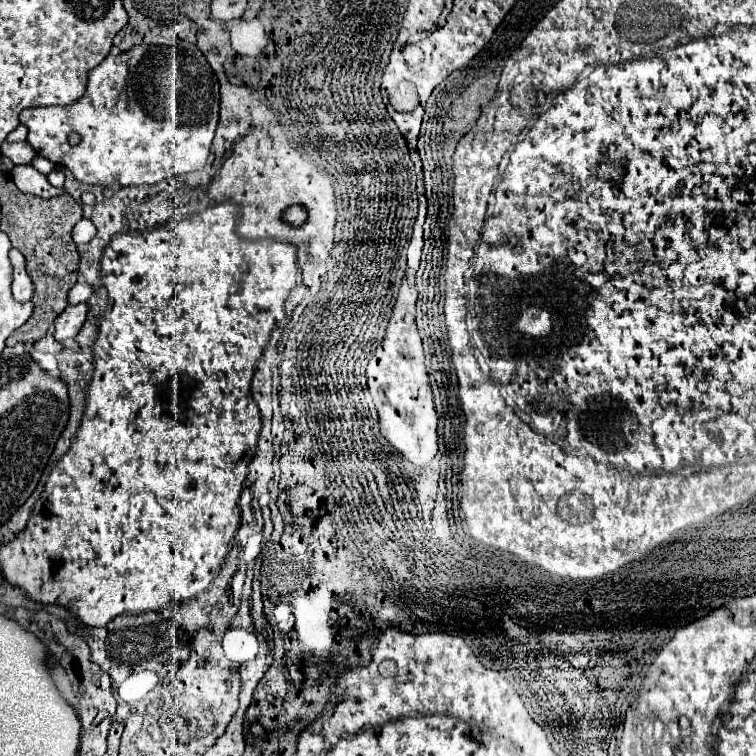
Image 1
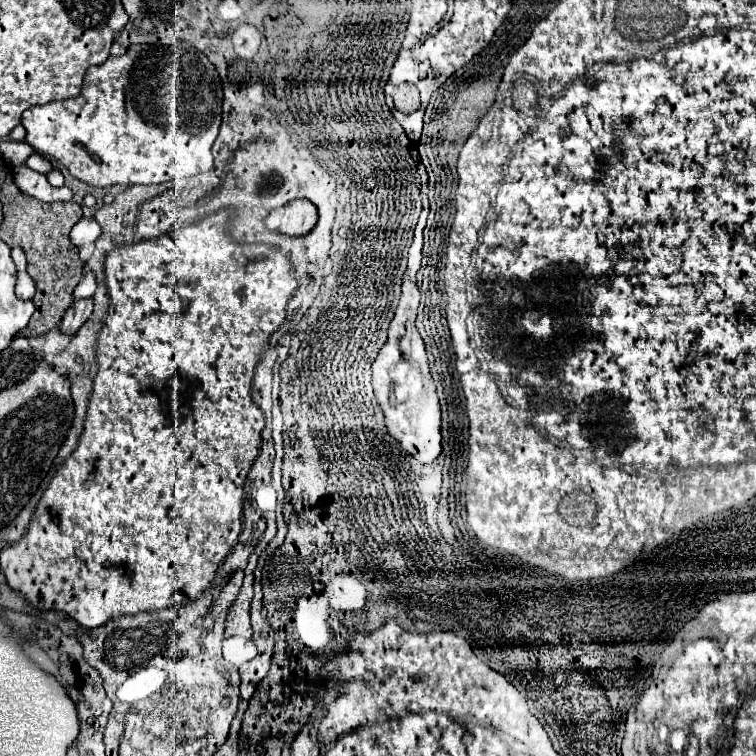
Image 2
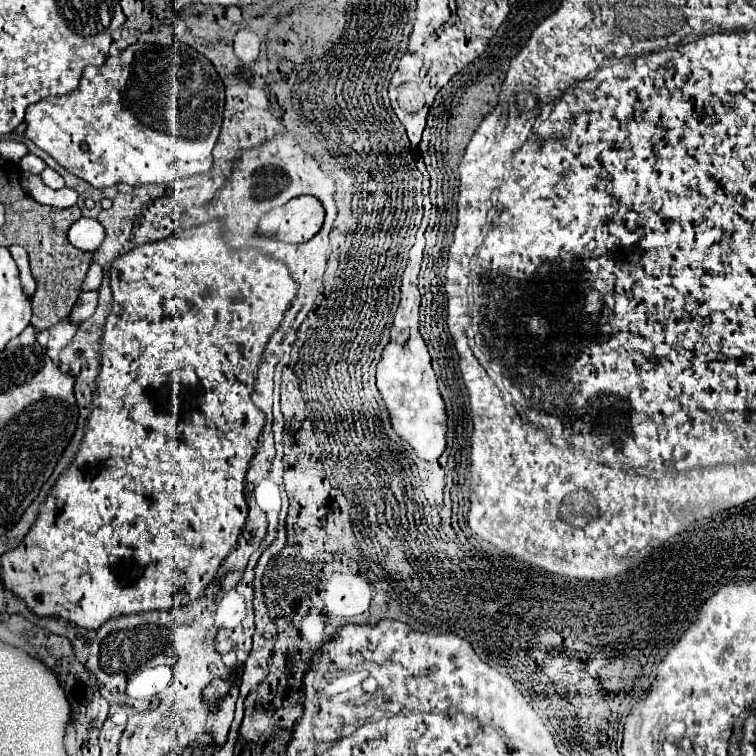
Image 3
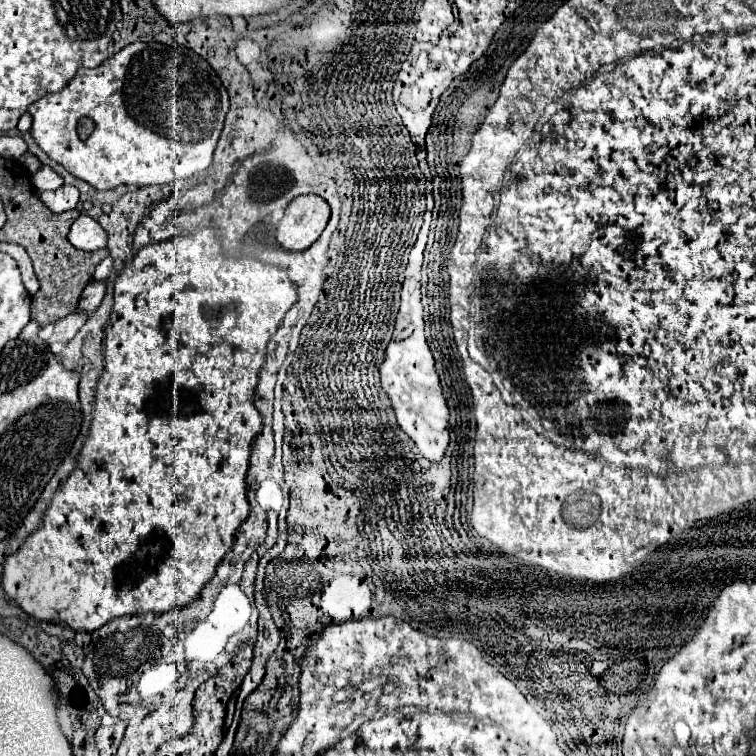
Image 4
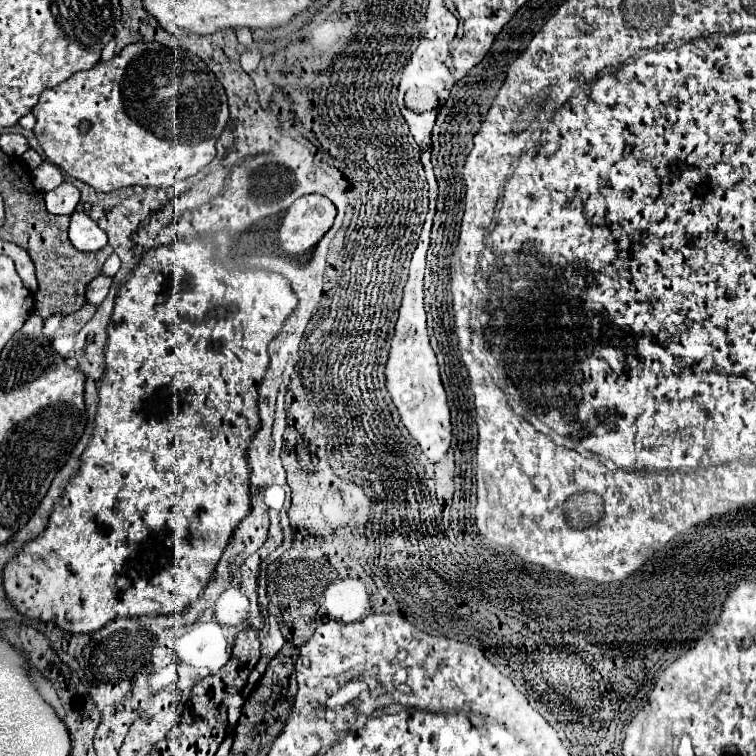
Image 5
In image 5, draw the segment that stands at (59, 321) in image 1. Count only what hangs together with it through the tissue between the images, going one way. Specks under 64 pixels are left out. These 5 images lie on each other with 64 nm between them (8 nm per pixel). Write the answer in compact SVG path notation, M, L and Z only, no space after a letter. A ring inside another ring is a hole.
M106 274L96 276L96 278L88 284L88 288L86 288L86 300L88 300L90 304L96 304L96 306L98 306L98 304L108 296L110 286L112 286L112 278L110 278L110 276L106 276Z

